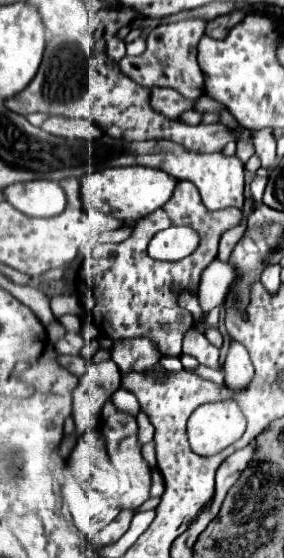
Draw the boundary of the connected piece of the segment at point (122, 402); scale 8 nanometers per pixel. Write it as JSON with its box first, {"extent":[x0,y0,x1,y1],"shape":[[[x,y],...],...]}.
{"extent":[111,388,139,416],"shape":[[[119,388],[119,390],[111,396],[111,402],[117,406],[117,410],[131,412],[133,416],[139,412],[139,402],[137,402],[135,394],[133,394],[133,392],[127,392],[125,388]]]}

